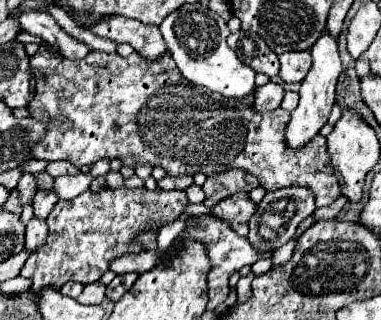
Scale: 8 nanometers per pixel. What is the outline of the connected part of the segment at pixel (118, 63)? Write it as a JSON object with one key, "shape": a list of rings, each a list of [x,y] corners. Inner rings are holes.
{"shape":[[[45,43],[39,45],[39,51],[31,57],[31,69],[37,77],[37,93],[35,97],[29,101],[27,105],[27,111],[33,119],[37,121],[51,121],[51,129],[47,129],[43,141],[39,141],[39,145],[33,145],[31,147],[31,157],[33,159],[43,159],[43,161],[69,161],[73,163],[75,167],[81,167],[81,165],[89,165],[89,163],[95,163],[99,159],[121,159],[123,165],[129,165],[129,167],[135,167],[137,163],[151,163],[151,165],[159,165],[163,167],[169,175],[195,175],[197,171],[205,173],[205,175],[215,175],[215,173],[223,173],[227,169],[245,169],[249,173],[253,173],[265,191],[275,191],[275,189],[281,189],[281,187],[289,187],[289,185],[303,185],[303,187],[309,187],[313,193],[315,193],[315,199],[317,199],[317,207],[325,207],[325,205],[331,205],[339,195],[341,195],[341,187],[335,179],[335,175],[331,173],[329,169],[329,153],[327,153],[327,141],[325,137],[317,135],[315,141],[311,141],[309,145],[301,148],[301,153],[298,150],[292,150],[285,145],[285,139],[283,139],[283,131],[285,131],[285,125],[289,121],[289,113],[283,111],[283,109],[275,109],[275,111],[267,111],[267,113],[257,113],[251,105],[253,105],[253,95],[241,99],[241,101],[235,101],[237,105],[235,107],[225,107],[223,103],[229,101],[225,99],[223,95],[217,95],[209,89],[203,89],[203,87],[197,87],[193,83],[189,83],[177,69],[175,61],[169,57],[169,53],[161,59],[161,61],[147,61],[143,59],[139,53],[133,53],[129,57],[121,57],[117,53],[101,53],[101,51],[91,51],[85,59],[79,59],[79,61],[71,61],[71,59],[65,59],[65,57],[57,57],[50,52],[49,47]]]}

